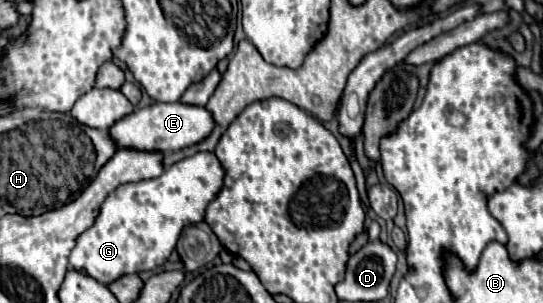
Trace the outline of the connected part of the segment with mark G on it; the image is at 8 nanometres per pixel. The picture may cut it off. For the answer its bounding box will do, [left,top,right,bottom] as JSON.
[69,153,225,285]

